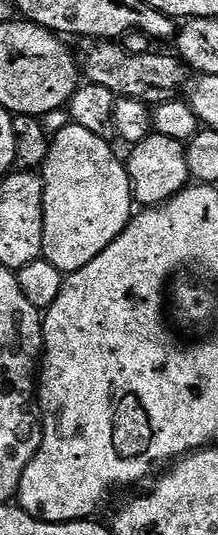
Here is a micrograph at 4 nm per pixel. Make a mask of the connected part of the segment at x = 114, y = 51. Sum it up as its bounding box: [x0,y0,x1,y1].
[82,42,190,106]

